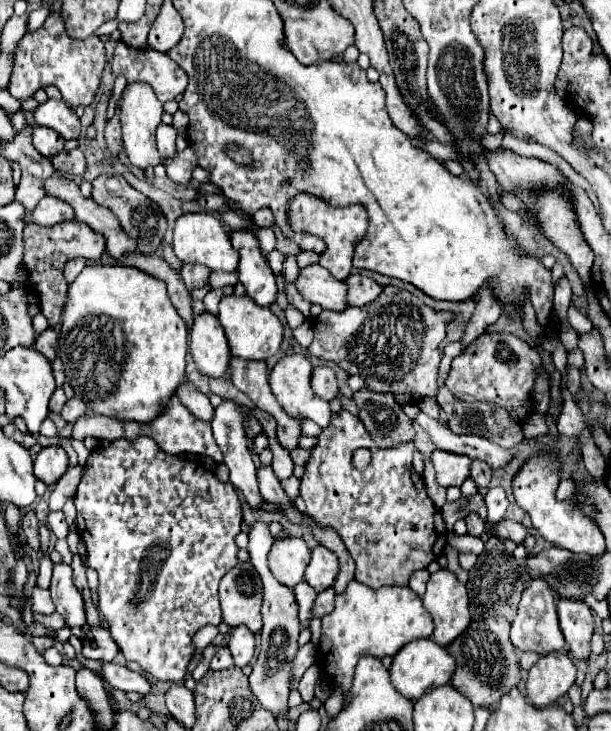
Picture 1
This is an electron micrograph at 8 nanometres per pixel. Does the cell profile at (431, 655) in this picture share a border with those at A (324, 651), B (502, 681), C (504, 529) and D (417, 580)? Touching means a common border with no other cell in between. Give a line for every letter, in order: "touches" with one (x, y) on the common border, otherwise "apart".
A: touches (410, 642)
B: touches (454, 661)
C: apart
D: apart

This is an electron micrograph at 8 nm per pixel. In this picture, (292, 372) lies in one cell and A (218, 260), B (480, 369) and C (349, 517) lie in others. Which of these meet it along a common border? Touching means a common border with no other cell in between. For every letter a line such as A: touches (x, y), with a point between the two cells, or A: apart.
A: apart
B: apart
C: touches (329, 422)

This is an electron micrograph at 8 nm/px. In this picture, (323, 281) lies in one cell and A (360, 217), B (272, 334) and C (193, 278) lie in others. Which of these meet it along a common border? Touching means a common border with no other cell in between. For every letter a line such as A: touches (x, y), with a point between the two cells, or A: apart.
A: touches (330, 272)
B: apart
C: apart

